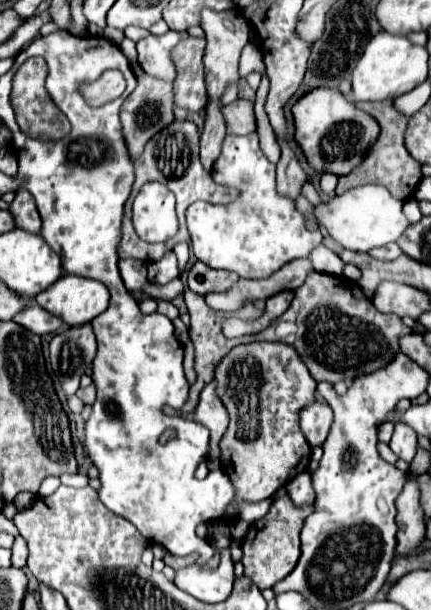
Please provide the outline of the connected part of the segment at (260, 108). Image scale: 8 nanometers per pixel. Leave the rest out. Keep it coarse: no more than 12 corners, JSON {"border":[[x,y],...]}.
{"border":[[268,78],[256,92],[256,124],[262,152],[270,162],[278,162],[280,148],[264,112]]}

